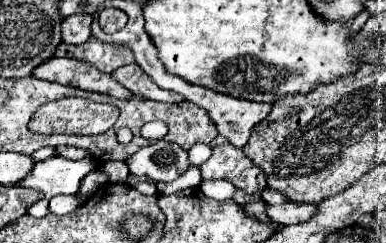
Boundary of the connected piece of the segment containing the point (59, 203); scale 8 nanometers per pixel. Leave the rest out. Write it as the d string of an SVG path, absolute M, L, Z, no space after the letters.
M55 195L49 199L49 211L55 215L65 215L71 213L73 209L77 209L83 201L75 195Z

